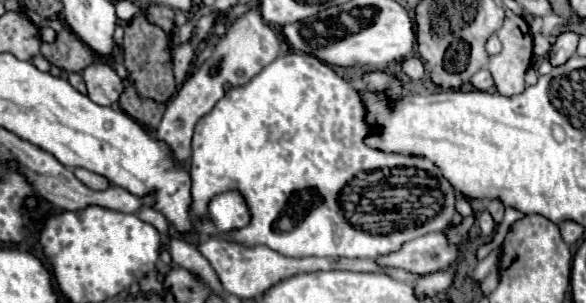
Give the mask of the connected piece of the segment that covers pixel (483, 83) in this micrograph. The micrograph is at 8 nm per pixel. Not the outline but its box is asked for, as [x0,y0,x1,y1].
[472,70,494,90]

